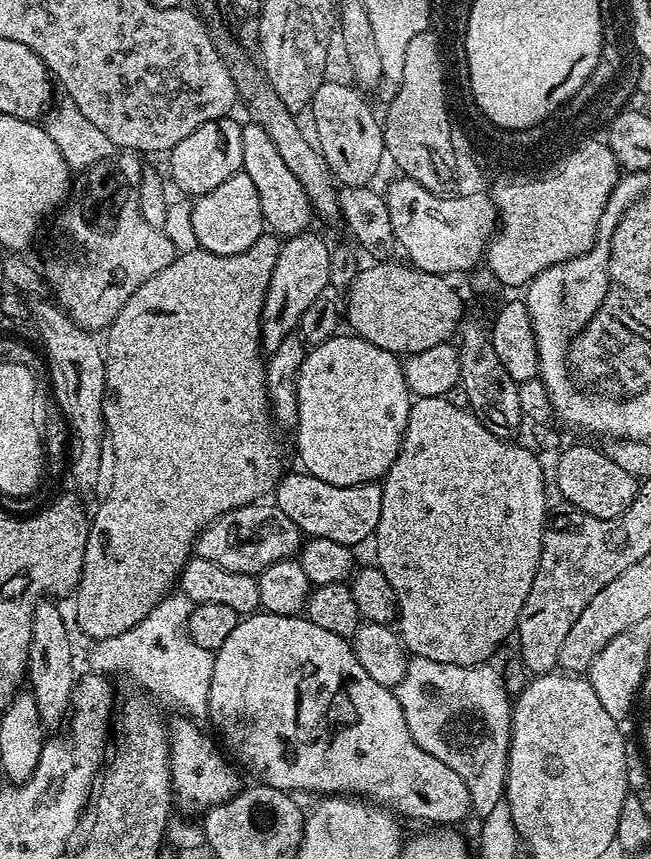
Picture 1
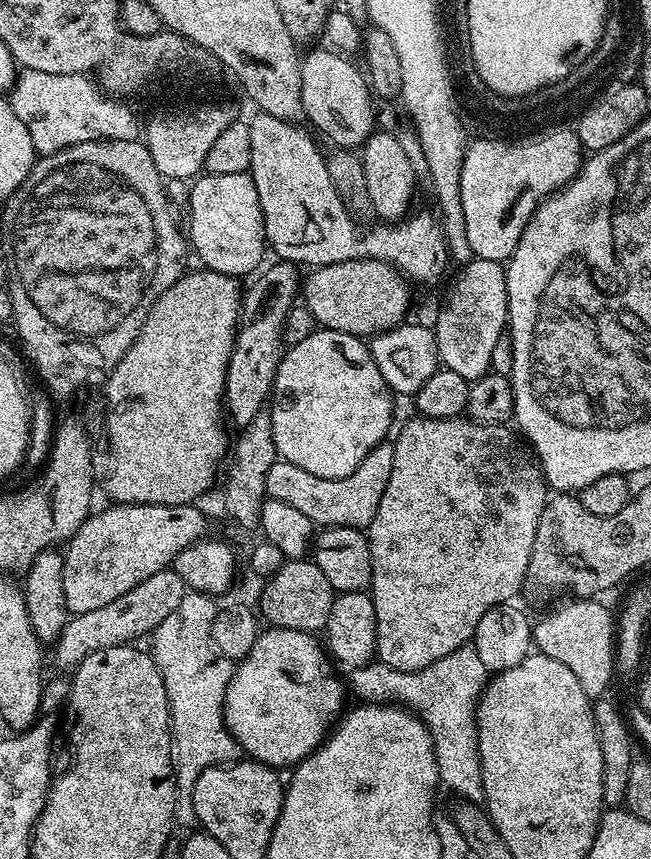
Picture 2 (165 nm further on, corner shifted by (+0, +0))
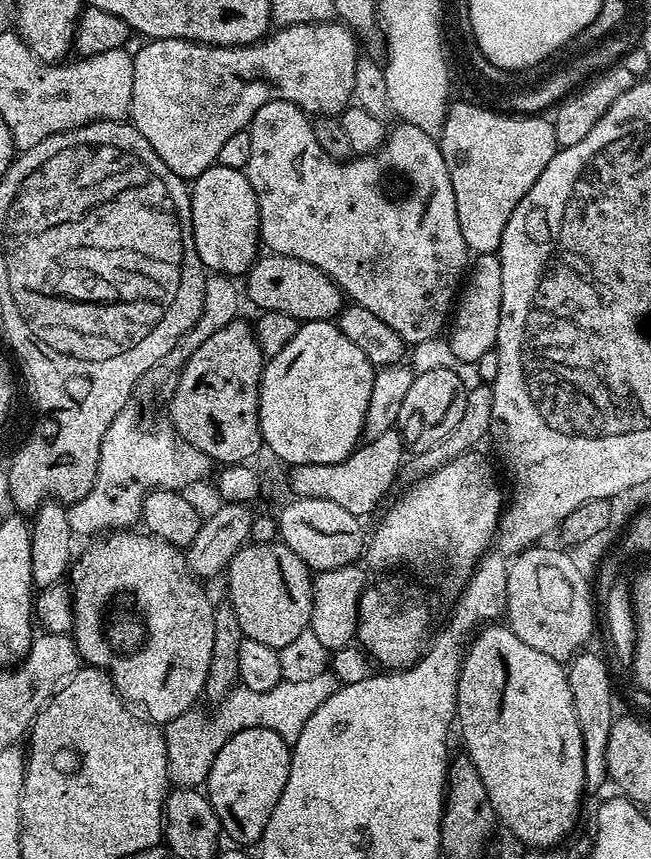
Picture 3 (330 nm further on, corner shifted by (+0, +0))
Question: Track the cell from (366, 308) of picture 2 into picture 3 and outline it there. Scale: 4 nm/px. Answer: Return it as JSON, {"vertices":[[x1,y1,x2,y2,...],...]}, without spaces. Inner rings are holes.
{"vertices":[[264,254,257,259,256,263,248,269,248,296,257,304,257,309,265,312,281,312,290,314,296,320,307,322,310,320,332,320,339,317,341,308,345,307,346,297,328,275,318,266,310,266,310,262,302,262,302,258,290,258,289,256,277,256]]}

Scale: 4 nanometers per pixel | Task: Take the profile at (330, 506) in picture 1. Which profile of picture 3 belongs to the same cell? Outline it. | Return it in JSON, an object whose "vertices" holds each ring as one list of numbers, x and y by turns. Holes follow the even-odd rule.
{"vertices":[[393,430,361,443,342,462,337,464,298,464,291,469,288,484,292,487,291,495,296,498,326,498,350,514,367,518,392,488,396,476,401,475,406,459,404,439,399,431]]}

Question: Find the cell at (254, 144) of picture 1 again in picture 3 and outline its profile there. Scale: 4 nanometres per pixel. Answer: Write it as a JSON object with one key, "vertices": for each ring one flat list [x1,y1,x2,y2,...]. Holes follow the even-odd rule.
{"vertices":[[271,100,257,110,246,131,250,134,250,162,247,174,250,186,254,186,254,194,258,198,260,211,260,238,269,253,290,258,302,258,302,262,310,262,310,266,318,266,333,282,340,287,341,292,353,304,366,306,370,314,378,314,394,334,404,339,405,345,424,344,432,340,440,331,445,331,458,296,458,289,466,276,470,264,470,253,466,246,466,238,462,238,462,226,458,226,458,210,454,202,454,186,450,182,446,158,442,158,442,150,437,137,426,130,418,130,418,126,405,122,397,123,397,128,387,133,384,145,375,154,360,154,347,162,335,160,326,154,315,137,313,121,306,115,304,109,288,100]]}

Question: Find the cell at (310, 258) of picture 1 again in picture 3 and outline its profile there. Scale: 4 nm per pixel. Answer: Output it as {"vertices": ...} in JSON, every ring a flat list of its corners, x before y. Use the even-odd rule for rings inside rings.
{"vertices":[[244,318,210,334,175,377,176,389,168,400,168,416,176,435,202,450,217,465,251,461,251,456,262,448,258,402,265,363,253,325]]}

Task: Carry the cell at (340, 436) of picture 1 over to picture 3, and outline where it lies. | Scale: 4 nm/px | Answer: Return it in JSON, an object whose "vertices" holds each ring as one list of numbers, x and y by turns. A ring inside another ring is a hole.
{"vertices":[[310,320,301,323,300,329,294,334,294,338,290,338,290,342,286,342,286,347,283,350,278,350,278,354,271,356,265,363,264,373,260,379,258,414,260,415,260,439,263,447,265,449,269,448,278,459,285,460,288,466,298,464,337,464,342,462,361,443,364,434,366,406,370,406,370,390,374,386,375,377,374,366,366,358,366,354,362,354,362,350,358,350,358,346,354,346,354,342,350,342,350,338,346,338,346,334,342,334,340,327,333,323,332,320]]}

